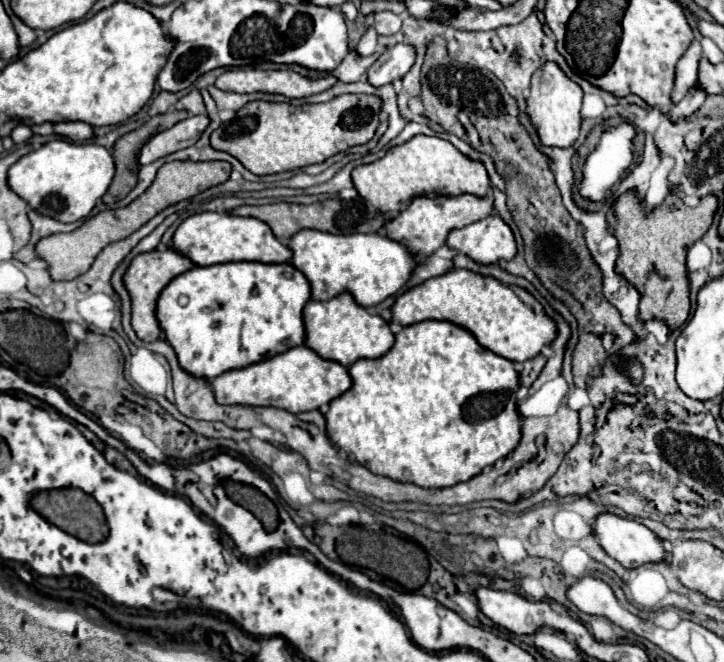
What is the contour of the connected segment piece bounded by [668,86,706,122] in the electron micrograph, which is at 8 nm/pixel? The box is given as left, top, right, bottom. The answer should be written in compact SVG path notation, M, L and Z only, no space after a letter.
M692 88L678 104L674 104L674 108L670 110L670 114L668 114L668 118L672 120L672 122L676 122L676 120L684 120L684 118L690 118L702 104L704 104L704 92L700 90L700 88Z

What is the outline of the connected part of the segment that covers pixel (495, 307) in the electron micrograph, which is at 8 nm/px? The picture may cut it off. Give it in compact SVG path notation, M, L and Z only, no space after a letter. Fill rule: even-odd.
M456 268L442 276L430 278L396 298L392 306L392 322L410 326L424 320L452 322L472 332L480 346L510 362L534 358L542 346L548 346L556 336L556 324L544 314L540 302L530 292L516 286L506 286L490 276ZM530 304L536 304L536 312Z

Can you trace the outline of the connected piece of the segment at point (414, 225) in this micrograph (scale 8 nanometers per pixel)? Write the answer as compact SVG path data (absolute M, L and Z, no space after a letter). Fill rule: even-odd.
M470 194L462 196L438 196L438 198L428 198L428 196L418 196L412 200L408 210L400 212L396 218L388 220L384 224L386 236L390 240L396 240L408 248L408 252L420 260L428 258L434 250L446 244L446 236L454 228L468 226L476 220L484 220L486 216L492 214L492 200L490 198L476 198Z

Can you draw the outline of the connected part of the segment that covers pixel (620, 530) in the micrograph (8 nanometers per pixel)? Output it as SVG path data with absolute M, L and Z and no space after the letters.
M600 514L594 524L600 546L624 568L638 568L644 562L664 562L662 540L644 524L614 514Z

